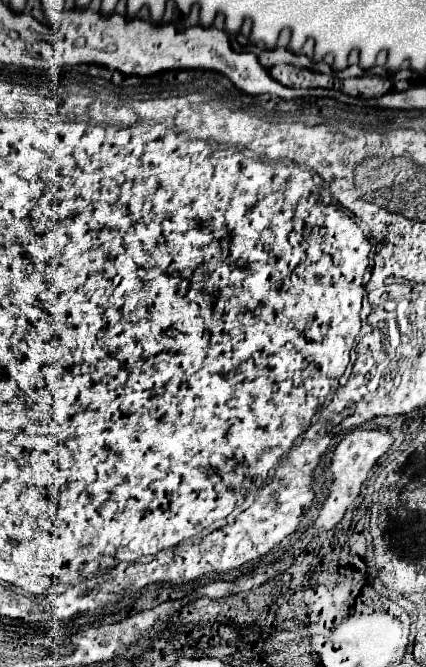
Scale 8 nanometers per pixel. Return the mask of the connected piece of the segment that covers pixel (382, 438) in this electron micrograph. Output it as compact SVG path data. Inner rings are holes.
M354 430L354 432L350 432L350 434L344 436L344 440L338 444L338 448L332 454L332 464L330 464L332 484L330 484L330 494L328 494L326 502L322 504L322 510L320 510L320 514L318 514L316 522L314 522L314 528L318 532L330 530L330 528L334 528L342 520L346 508L360 494L362 482L368 478L370 468L392 446L392 442L394 442L394 438L388 432L384 432L384 430Z

